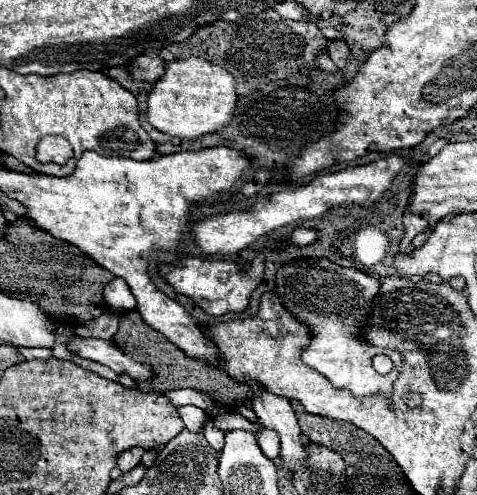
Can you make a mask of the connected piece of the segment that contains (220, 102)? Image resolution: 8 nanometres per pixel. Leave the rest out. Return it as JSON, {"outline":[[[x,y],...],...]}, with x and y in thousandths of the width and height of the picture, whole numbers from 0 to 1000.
{"outline":[[[394,115],[394,119],[365,119],[365,123],[352,123],[344,131],[340,156],[310,184],[306,240],[323,261],[331,261],[340,269],[352,269],[352,273],[365,273],[365,277],[407,281],[407,277],[449,269],[453,261],[470,257],[486,240],[491,216],[495,216],[495,160],[486,152],[478,152],[478,143],[470,143],[457,131],[436,127],[432,119]]]}

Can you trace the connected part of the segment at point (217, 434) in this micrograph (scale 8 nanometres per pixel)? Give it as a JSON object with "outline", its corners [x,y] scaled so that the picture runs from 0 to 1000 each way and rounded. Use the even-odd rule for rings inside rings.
{"outline":[[[436,838],[432,851],[428,851],[423,879],[432,883],[432,891],[436,891],[453,911],[465,907],[465,899],[470,899],[470,871],[461,871],[461,867],[449,859],[449,846],[444,846],[440,838]]]}

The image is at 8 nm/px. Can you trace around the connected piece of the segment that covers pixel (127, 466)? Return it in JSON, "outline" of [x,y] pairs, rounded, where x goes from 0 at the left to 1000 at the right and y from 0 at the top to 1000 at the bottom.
{"outline":[[[268,907],[268,911],[252,915],[252,923],[247,923],[247,943],[252,943],[256,952],[281,947],[285,939],[294,939],[302,915],[306,915],[302,907]]]}

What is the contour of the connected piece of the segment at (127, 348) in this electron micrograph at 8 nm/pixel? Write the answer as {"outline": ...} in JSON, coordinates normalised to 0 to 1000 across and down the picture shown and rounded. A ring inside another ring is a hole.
{"outline":[[[268,628],[252,640],[252,661],[243,669],[243,677],[235,681],[235,689],[260,709],[268,713],[277,725],[306,733],[323,745],[327,762],[310,774],[289,774],[294,790],[356,790],[356,786],[411,786],[432,794],[444,810],[470,818],[470,822],[495,822],[503,818],[524,794],[528,786],[520,778],[503,778],[499,770],[486,770],[470,749],[461,745],[444,745],[440,737],[428,737],[423,729],[403,729],[398,721],[386,721],[386,713],[377,713],[377,705],[369,705],[369,697],[361,697],[340,673],[327,673],[327,665],[319,665],[314,657],[302,657],[302,648],[294,648],[294,636],[281,628]]]}

